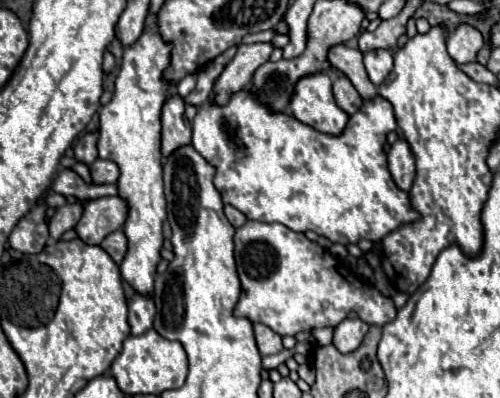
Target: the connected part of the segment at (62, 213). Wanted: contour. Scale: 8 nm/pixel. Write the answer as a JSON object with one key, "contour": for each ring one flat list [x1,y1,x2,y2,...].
{"contour":[[74,202,74,204,64,204,64,206,56,208,56,212,54,212,54,216,52,216,50,224,48,224,50,236,52,236,54,240,58,240,66,230,74,228,74,224,80,220,82,210,84,210,84,208,82,208,82,204,78,204,78,202]]}

